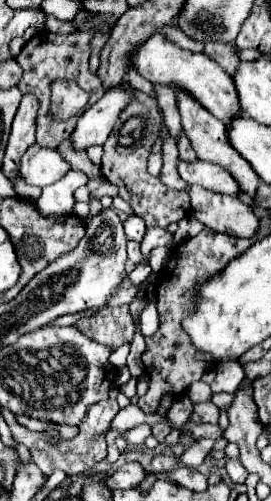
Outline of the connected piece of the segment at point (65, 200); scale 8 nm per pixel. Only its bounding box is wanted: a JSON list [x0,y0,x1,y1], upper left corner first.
[36,171,87,217]

